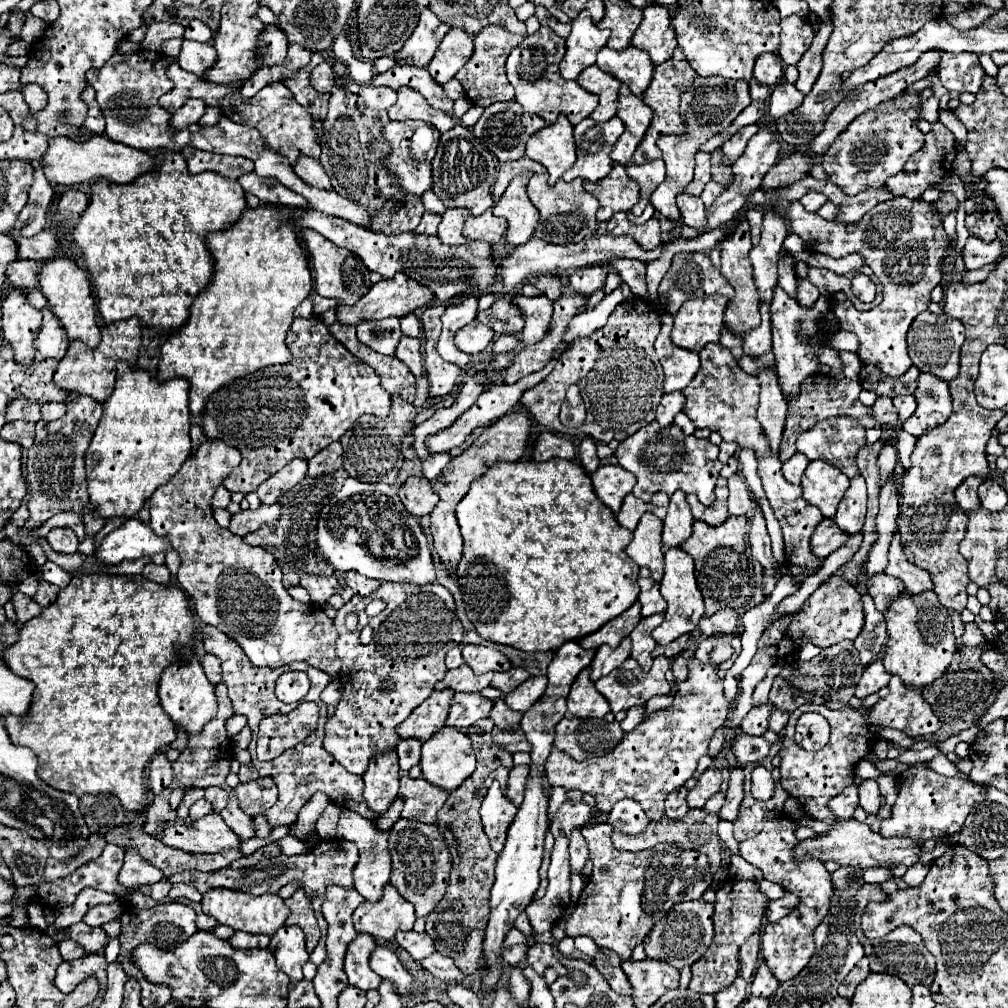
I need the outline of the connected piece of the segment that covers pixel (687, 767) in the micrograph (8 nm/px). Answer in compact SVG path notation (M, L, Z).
M718 644L714 646L714 654L712 654L712 666L710 664L702 664L700 660L692 660L690 662L690 674L688 678L680 684L678 694L674 696L674 702L670 708L666 710L658 710L654 714L650 714L646 720L642 720L632 732L624 732L620 744L608 752L602 758L588 758L582 762L576 762L574 758L570 758L568 754L560 752L558 748L552 748L550 758L546 760L546 776L550 780L552 786L564 786L566 790L580 790L580 792L588 792L596 798L596 808L600 812L610 812L612 806L618 800L624 798L632 798L636 800L642 810L646 812L646 816L650 820L660 820L664 816L664 798L678 786L682 786L694 772L696 772L696 762L698 758L702 758L708 752L708 742L714 736L716 728L720 728L726 718L728 712L732 710L732 702L726 700L724 692L722 692L722 680L718 676L718 670L714 668L718 662L728 660L732 656L732 646L728 644Z

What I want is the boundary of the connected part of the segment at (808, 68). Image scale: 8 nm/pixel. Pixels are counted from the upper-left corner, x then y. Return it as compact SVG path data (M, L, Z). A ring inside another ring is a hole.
M828 9L829 19L828 22L823 22L820 25L817 36L813 39L810 50L802 56L802 60L796 64L800 76L796 80L796 88L802 94L808 94L816 82L816 76L820 74L822 68L822 52L828 42L828 39L833 31L831 9Z

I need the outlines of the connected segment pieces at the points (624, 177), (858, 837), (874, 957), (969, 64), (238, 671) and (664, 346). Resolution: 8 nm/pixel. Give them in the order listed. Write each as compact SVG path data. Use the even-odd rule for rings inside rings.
M614 164L612 172L598 182L584 182L584 190L594 194L600 202L598 220L606 222L616 212L630 212L638 202L640 186L626 174L626 166Z
M856 818L848 820L836 820L832 828L826 834L818 834L816 838L806 838L800 840L798 846L792 850L792 856L796 860L804 858L806 854L818 858L820 862L838 862L840 866L862 866L862 868L872 868L872 866L884 866L884 868L894 868L898 864L912 866L920 858L920 842L904 840L904 838L884 838L878 832L872 832L872 828L864 822L858 822Z
M900 926L896 930L892 930L890 934L886 934L882 940L868 940L866 936L858 934L866 958L870 960L870 970L872 972L884 972L884 974L894 974L898 978L902 978L908 986L914 984L924 984L930 986L934 980L934 956L926 950L922 938L918 932L912 932L912 928L908 926Z
M944 54L938 64L938 76L948 90L976 94L982 84L984 68L980 66L976 54Z
M204 626L202 644L204 644L206 652L212 652L220 658L220 662L222 662L222 682L228 686L228 696L232 700L234 712L244 714L248 718L250 728L258 728L260 720L266 718L266 716L284 714L284 712L292 710L290 704L280 702L274 694L274 684L280 678L280 674L286 672L286 666L282 666L282 668L256 668L256 666L252 666L246 660L242 648L234 640L230 640L224 632L220 632L218 628L212 628L212 626Z
M664 314L662 316L662 330L660 330L656 344L654 344L658 360L664 368L664 392L684 390L700 368L698 352L684 350L684 348L678 348L676 344L672 344L672 340L670 340L672 324L674 324L674 316Z

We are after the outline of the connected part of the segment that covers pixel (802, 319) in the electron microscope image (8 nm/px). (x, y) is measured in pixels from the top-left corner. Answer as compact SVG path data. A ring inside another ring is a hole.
M780 286L776 288L774 300L770 304L772 342L774 342L772 352L776 354L776 368L778 368L778 376L780 376L780 384L782 384L784 394L794 394L800 388L804 376L818 370L820 362L818 362L818 356L814 354L808 340L820 330L820 320L828 310L830 310L830 302L824 296L820 296L812 308L804 308L794 298L784 294L784 290Z

